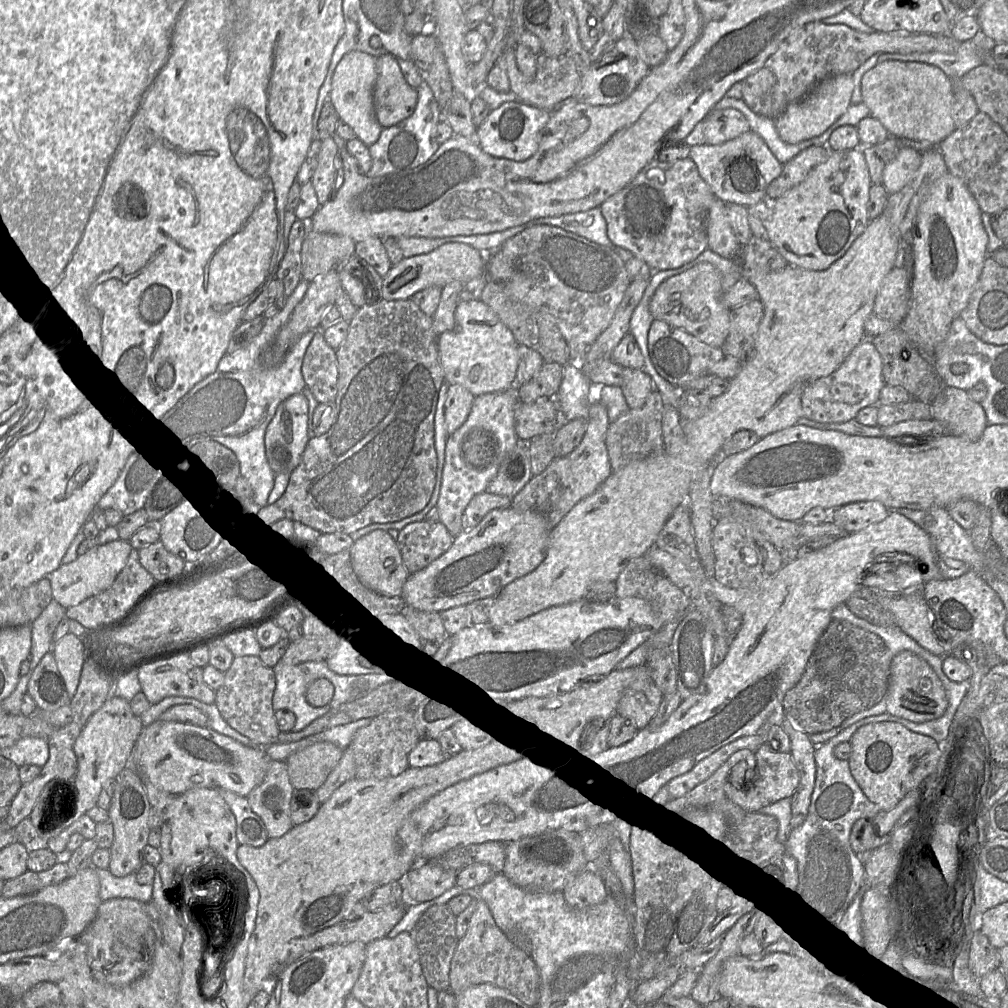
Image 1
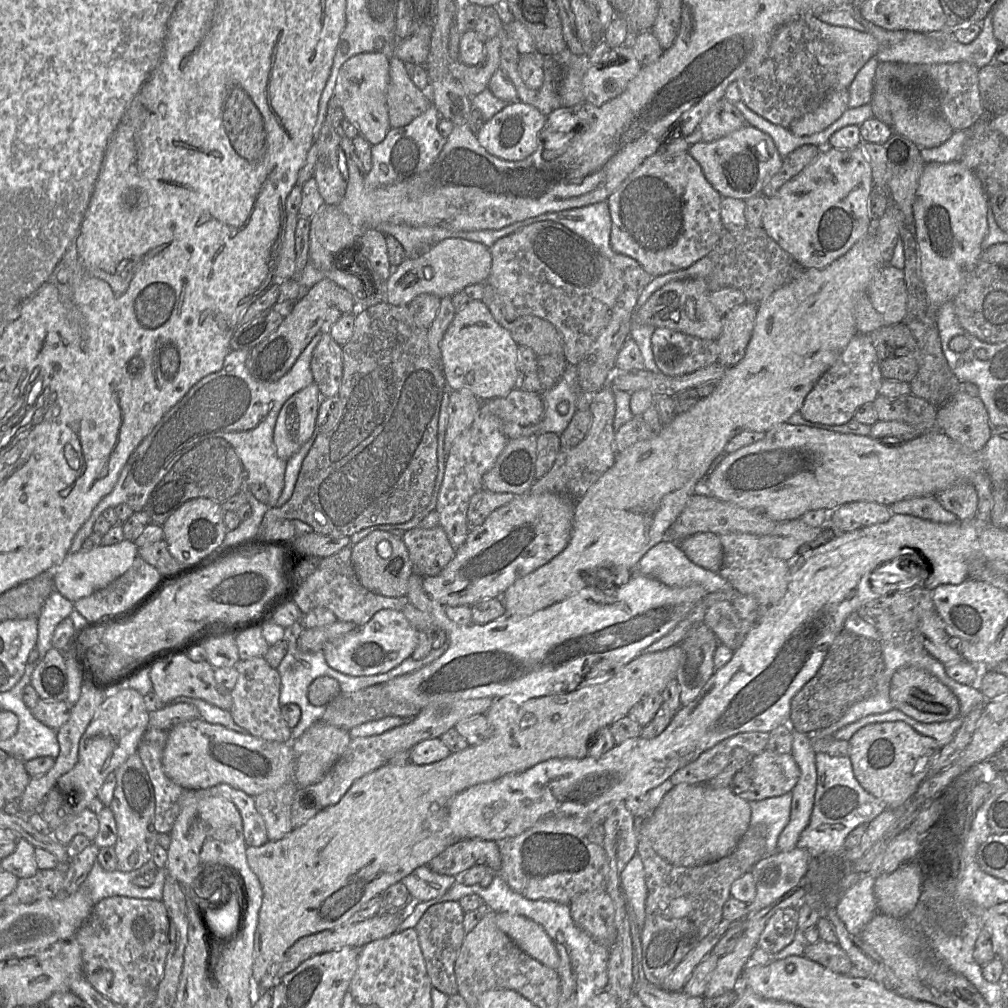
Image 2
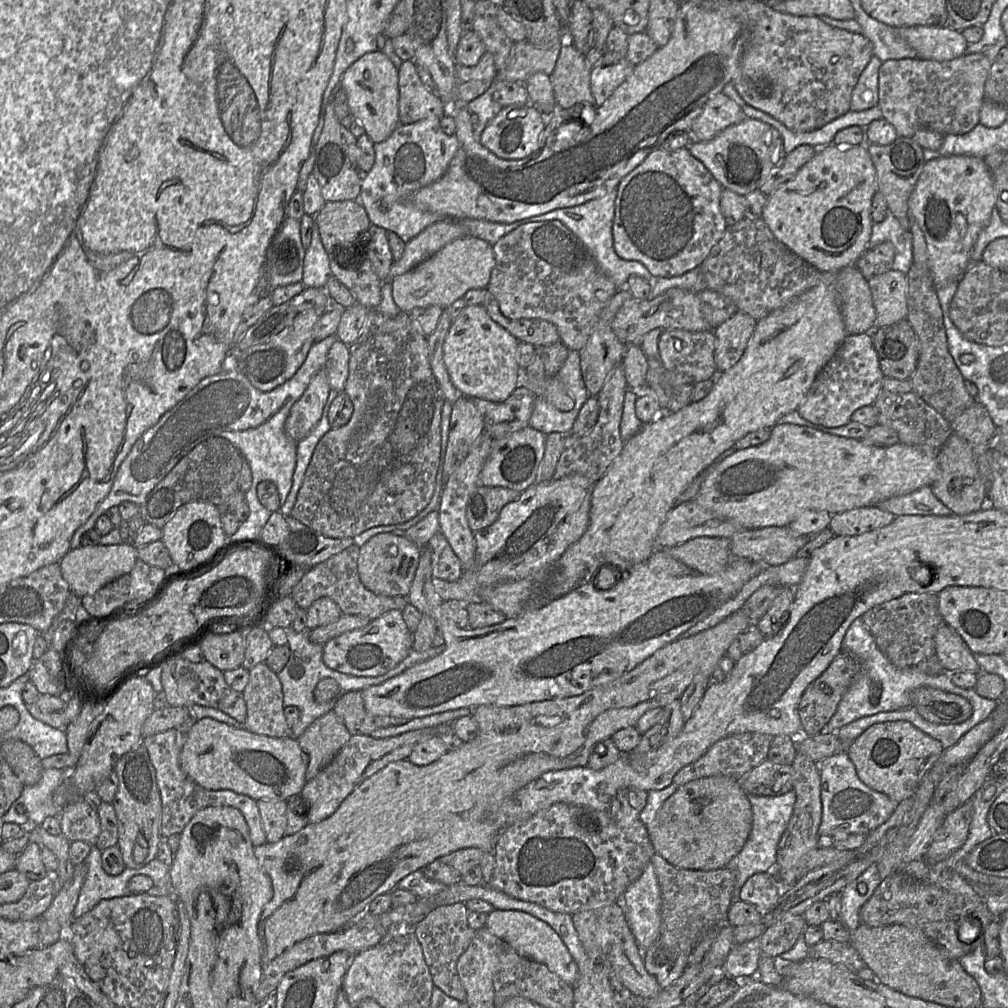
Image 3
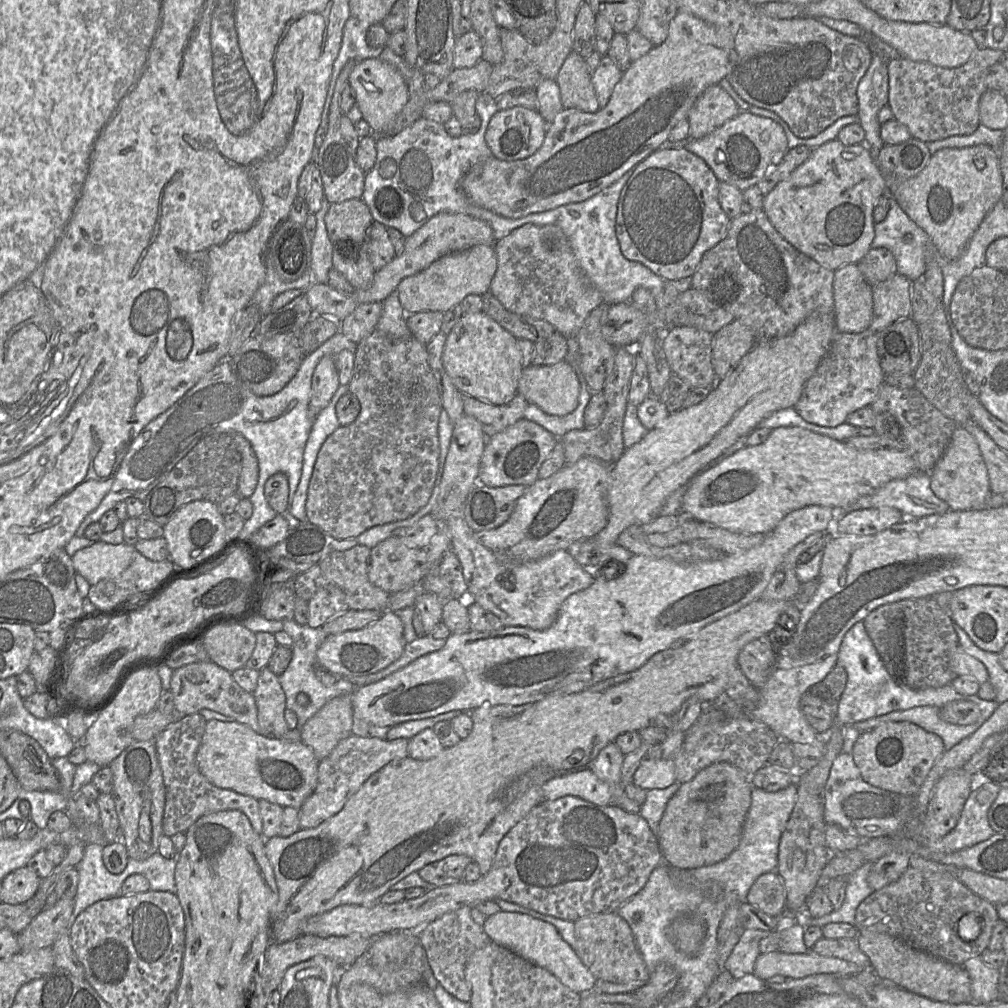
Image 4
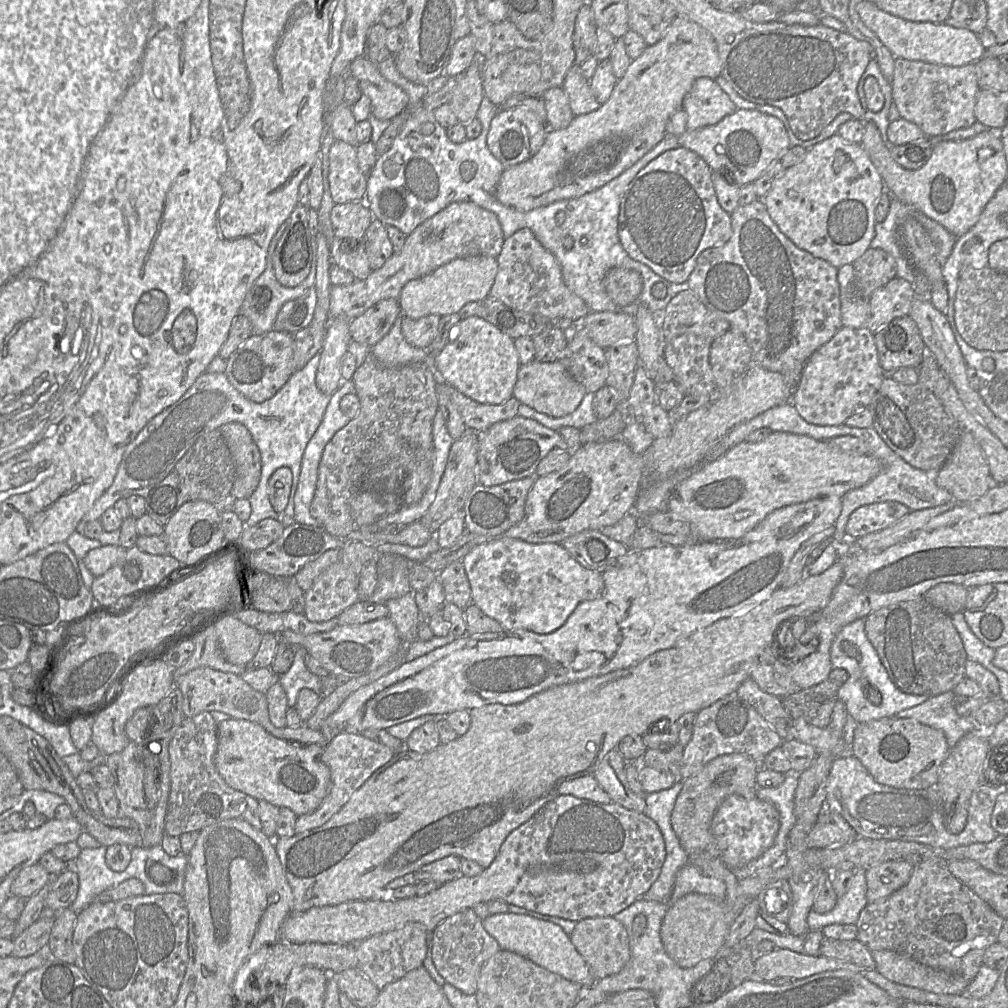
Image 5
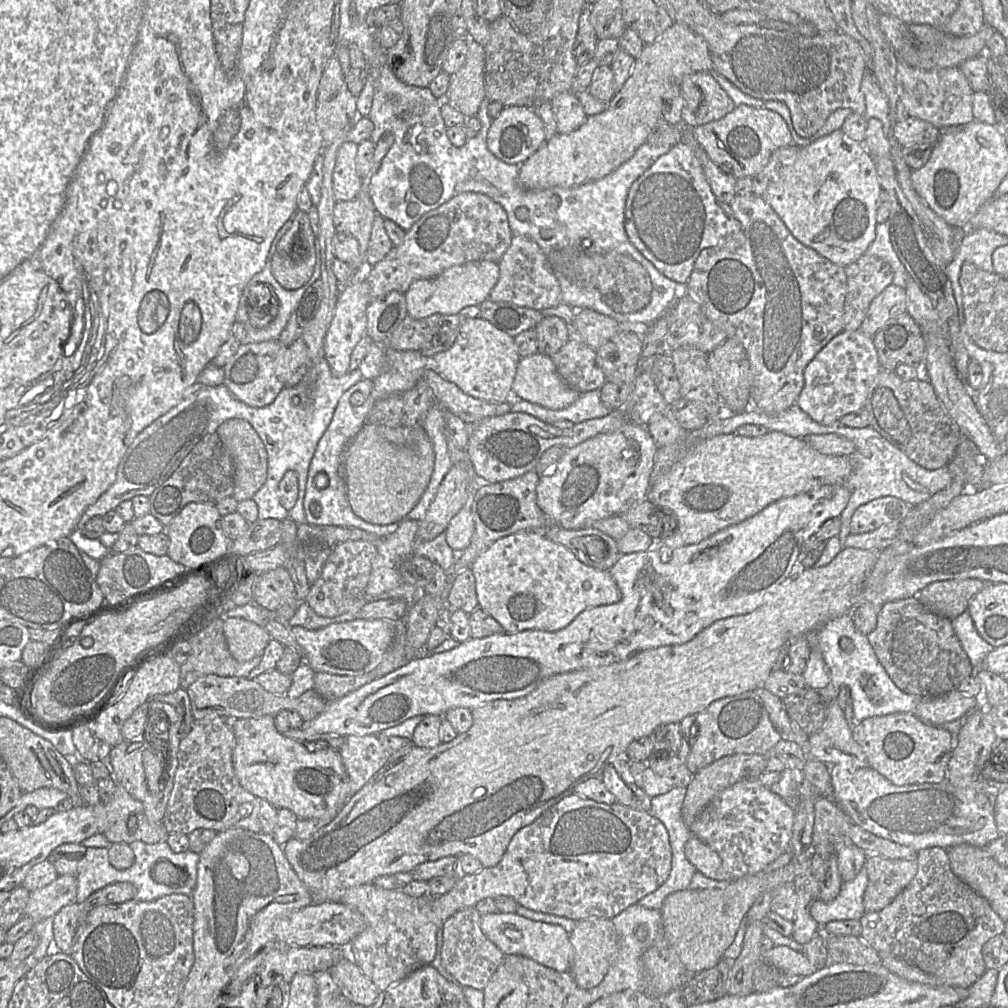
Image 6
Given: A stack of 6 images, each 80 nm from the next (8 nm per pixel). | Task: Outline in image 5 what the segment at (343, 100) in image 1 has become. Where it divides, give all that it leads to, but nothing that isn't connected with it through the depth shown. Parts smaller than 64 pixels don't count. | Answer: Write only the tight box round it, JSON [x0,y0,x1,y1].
[350,57,409,120]

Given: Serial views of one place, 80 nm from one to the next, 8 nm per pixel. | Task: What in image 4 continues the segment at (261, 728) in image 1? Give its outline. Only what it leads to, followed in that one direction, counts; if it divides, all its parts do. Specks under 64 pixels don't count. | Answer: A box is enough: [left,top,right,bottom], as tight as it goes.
[252,667,289,735]

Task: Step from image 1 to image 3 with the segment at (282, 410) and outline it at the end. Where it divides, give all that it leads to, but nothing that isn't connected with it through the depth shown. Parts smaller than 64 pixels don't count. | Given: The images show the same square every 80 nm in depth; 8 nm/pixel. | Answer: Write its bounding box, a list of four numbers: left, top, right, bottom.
[285,370,331,442]

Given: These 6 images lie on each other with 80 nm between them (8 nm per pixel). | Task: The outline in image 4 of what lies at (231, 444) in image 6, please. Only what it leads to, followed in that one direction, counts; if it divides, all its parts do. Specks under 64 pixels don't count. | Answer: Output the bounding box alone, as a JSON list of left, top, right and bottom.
[232,433,259,498]

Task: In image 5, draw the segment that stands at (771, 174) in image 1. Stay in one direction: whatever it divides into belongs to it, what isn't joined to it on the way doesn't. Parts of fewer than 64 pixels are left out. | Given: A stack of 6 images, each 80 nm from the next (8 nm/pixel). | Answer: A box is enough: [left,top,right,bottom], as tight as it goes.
[677,109,791,186]

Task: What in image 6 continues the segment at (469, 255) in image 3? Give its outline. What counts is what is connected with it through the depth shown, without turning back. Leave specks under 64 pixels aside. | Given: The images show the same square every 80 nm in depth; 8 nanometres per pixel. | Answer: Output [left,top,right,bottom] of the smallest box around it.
[405,260,498,319]

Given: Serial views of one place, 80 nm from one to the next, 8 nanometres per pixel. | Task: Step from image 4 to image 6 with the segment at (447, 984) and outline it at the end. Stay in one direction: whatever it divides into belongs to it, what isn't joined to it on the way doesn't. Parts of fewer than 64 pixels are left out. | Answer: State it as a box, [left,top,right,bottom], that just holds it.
[441,908,503,990]

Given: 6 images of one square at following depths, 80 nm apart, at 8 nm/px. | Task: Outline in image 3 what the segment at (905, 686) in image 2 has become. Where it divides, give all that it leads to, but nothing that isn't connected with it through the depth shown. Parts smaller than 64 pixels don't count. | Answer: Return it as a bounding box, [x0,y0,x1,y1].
[913,686,973,724]

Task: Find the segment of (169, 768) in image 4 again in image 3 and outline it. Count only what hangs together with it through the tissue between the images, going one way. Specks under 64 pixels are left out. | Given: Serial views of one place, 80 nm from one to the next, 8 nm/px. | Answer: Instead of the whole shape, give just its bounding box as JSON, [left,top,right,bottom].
[143,718,266,847]

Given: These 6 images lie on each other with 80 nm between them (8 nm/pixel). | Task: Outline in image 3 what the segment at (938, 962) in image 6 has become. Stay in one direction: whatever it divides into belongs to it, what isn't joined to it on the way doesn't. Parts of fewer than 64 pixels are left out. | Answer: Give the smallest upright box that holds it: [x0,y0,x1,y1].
[860,871,994,960]

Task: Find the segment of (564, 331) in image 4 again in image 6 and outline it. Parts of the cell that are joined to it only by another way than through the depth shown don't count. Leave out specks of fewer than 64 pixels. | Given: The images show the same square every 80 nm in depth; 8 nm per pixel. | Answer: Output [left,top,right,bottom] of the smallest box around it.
[488,236,563,311]

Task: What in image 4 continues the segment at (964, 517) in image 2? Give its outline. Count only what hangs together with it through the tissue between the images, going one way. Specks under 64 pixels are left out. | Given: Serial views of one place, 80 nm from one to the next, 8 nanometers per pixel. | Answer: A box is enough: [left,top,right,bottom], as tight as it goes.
[930,427,990,511]

